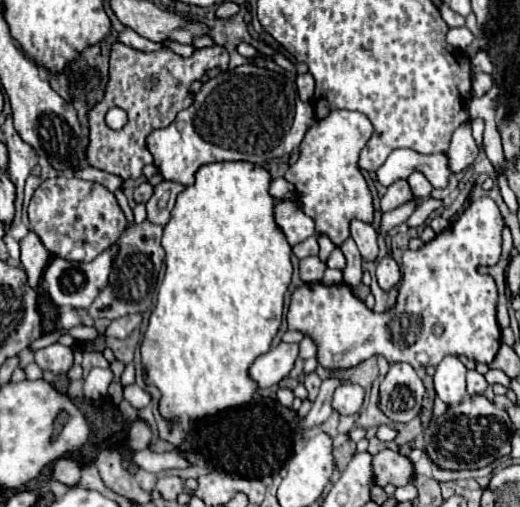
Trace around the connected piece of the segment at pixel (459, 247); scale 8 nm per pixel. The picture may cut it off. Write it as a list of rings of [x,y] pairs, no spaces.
[[[491,197],[473,201],[447,229],[443,229],[433,241],[425,243],[417,251],[403,253],[403,279],[399,297],[393,309],[385,313],[373,313],[363,301],[359,301],[347,283],[339,285],[301,285],[291,293],[287,325],[289,331],[301,331],[317,345],[317,361],[321,367],[337,371],[351,369],[369,357],[383,355],[389,363],[409,363],[417,371],[427,365],[437,365],[447,353],[463,355],[475,363],[491,363],[501,345],[501,329],[495,315],[497,287],[491,275],[479,273],[479,267],[491,267],[501,257],[501,231],[503,217]]]

